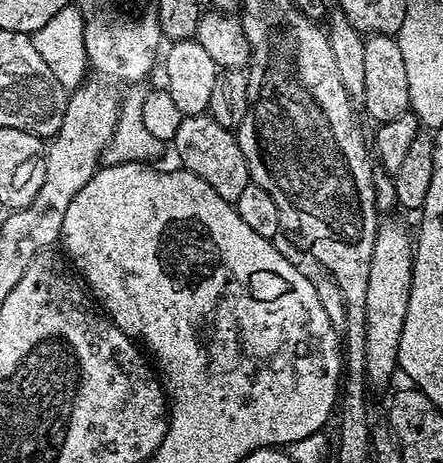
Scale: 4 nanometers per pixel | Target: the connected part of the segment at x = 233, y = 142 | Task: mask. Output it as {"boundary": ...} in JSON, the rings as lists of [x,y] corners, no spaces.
{"boundary":[[[184,117],[177,127],[173,148],[179,156],[178,164],[186,172],[205,179],[205,183],[209,183],[209,187],[213,187],[221,199],[234,203],[241,191],[251,183],[249,167],[245,163],[245,155],[241,155],[238,136],[232,130],[221,127],[221,123],[211,117]]]}

